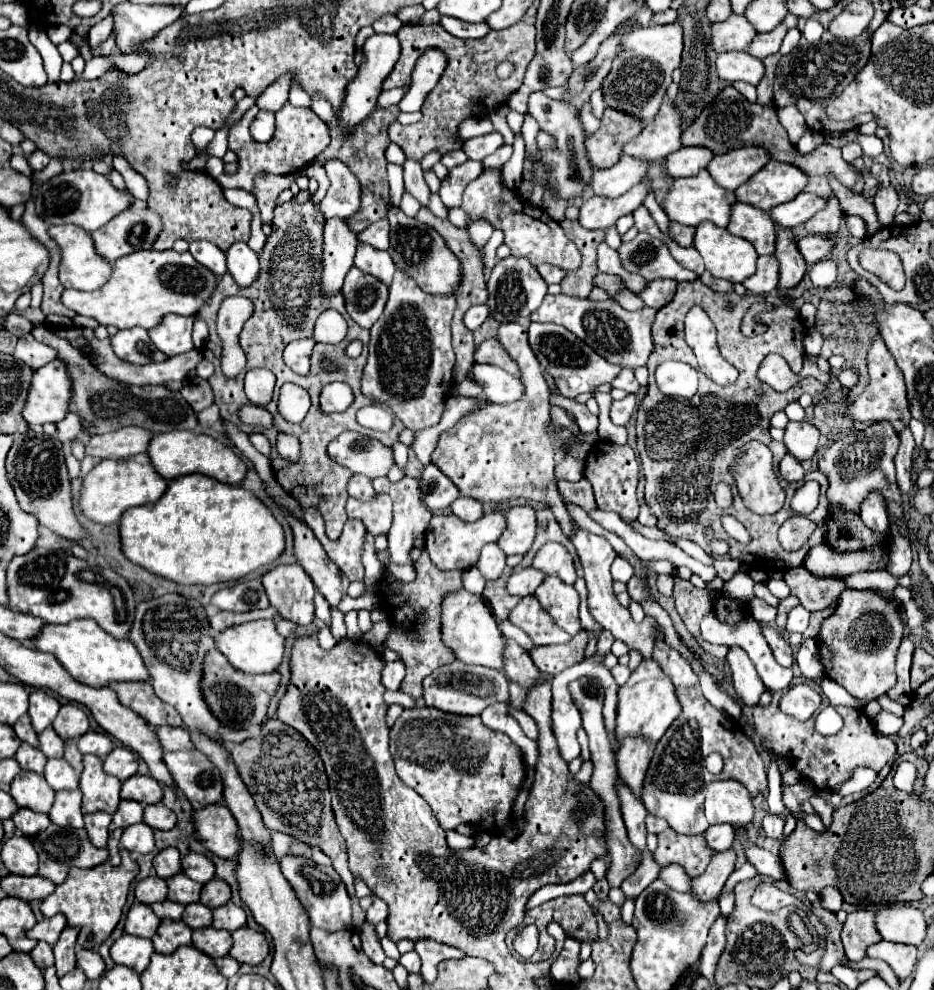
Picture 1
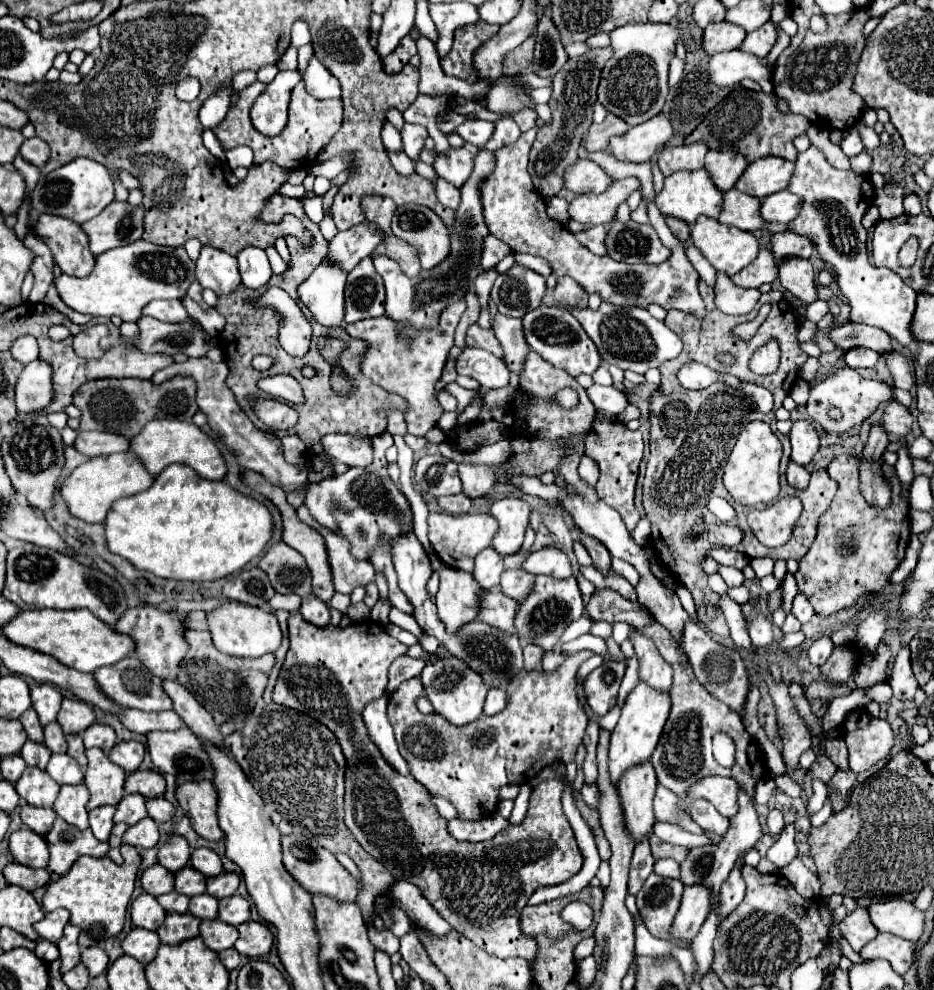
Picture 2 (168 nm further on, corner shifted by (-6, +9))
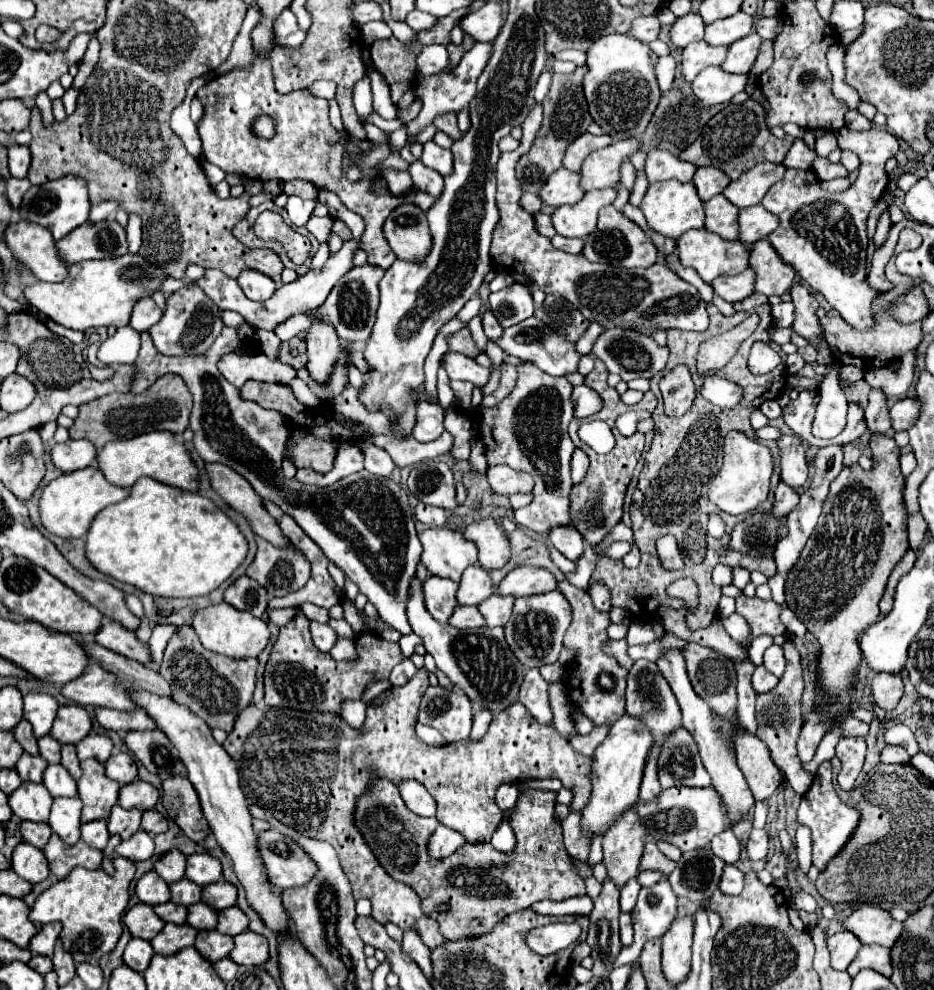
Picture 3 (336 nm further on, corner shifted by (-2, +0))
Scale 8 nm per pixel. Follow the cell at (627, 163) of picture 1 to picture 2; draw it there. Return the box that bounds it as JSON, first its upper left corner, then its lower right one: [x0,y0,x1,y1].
[563,158,613,194]

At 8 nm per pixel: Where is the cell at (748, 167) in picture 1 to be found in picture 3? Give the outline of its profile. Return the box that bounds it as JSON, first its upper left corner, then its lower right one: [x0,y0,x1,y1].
[693,167,731,201]

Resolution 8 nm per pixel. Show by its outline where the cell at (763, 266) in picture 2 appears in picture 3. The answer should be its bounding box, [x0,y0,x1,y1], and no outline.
[711,269,753,303]

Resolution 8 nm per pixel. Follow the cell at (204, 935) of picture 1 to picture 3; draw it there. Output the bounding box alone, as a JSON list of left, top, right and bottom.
[195,931,233,963]

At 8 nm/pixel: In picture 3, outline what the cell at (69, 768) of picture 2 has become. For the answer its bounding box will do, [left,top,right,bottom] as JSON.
[43,765,77,797]

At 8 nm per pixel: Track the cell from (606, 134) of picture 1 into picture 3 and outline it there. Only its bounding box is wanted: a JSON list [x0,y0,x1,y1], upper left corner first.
[563,133,613,171]

